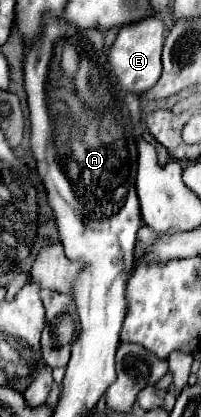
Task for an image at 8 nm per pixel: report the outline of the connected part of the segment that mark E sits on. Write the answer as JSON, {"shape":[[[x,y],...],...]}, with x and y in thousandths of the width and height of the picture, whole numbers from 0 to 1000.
{"shape":[[[731,41],[731,46],[701,46],[692,55],[642,55],[632,65],[592,70],[582,94],[542,122],[542,151],[612,218],[701,228],[791,194],[801,165],[811,165],[801,156],[811,94],[821,94],[821,60],[791,41]]]}

